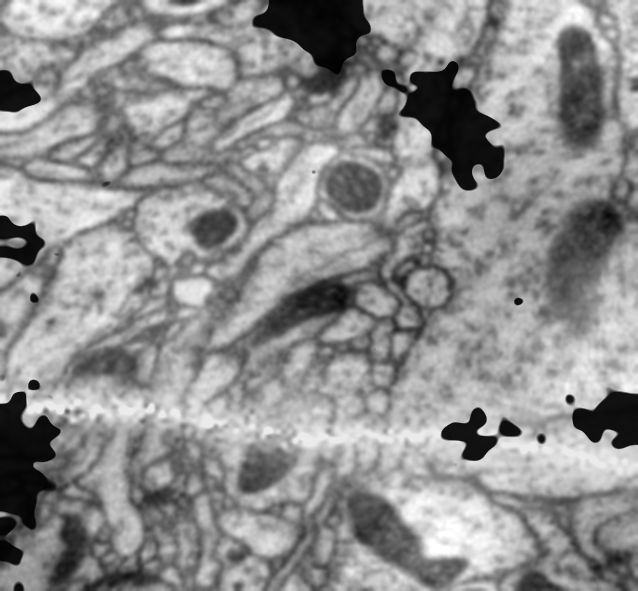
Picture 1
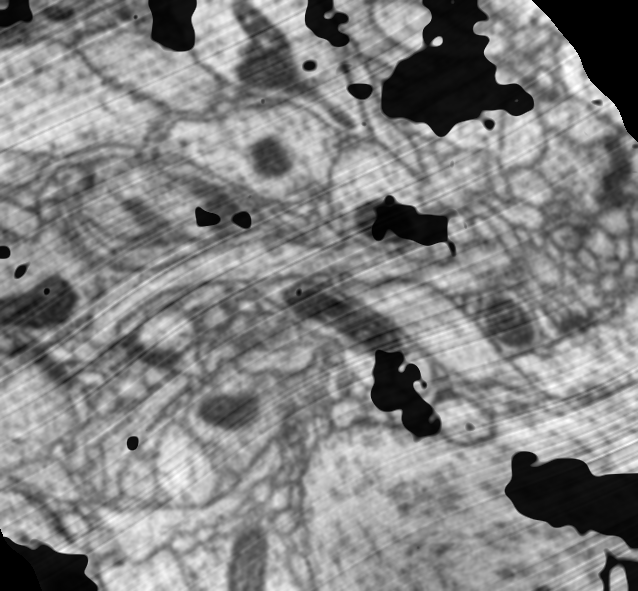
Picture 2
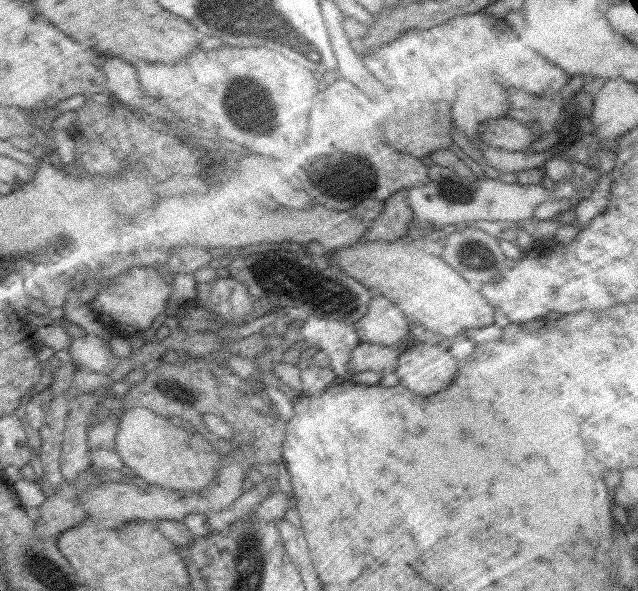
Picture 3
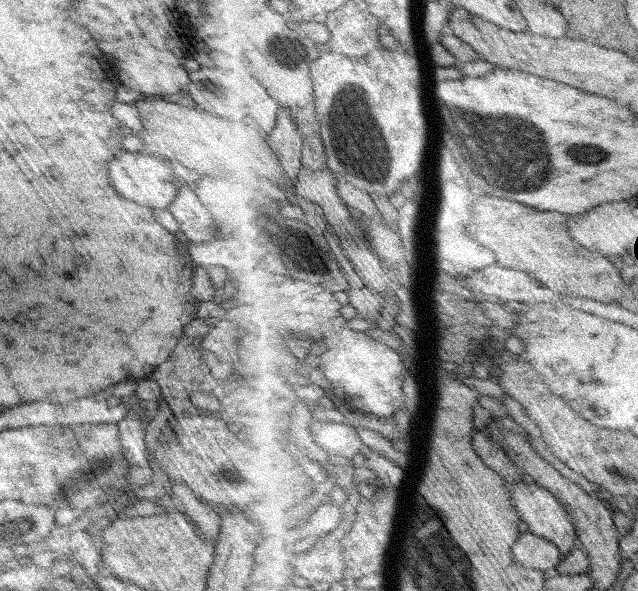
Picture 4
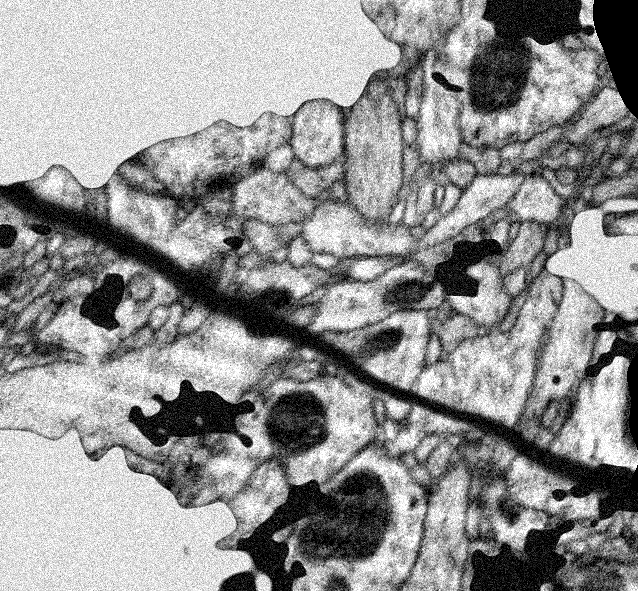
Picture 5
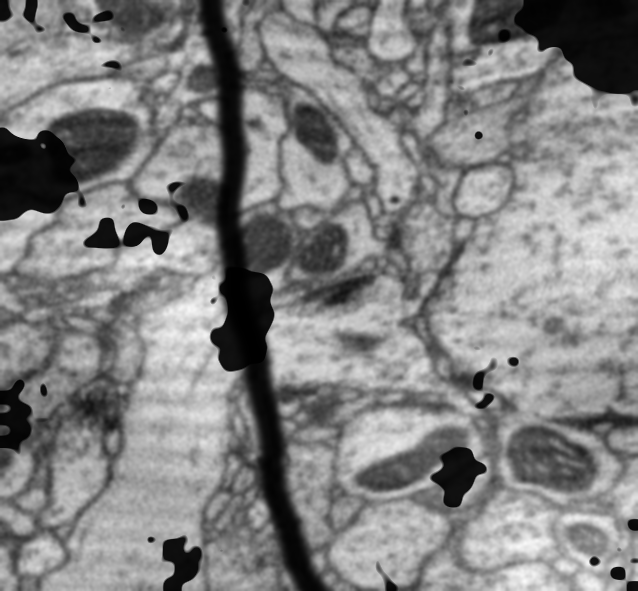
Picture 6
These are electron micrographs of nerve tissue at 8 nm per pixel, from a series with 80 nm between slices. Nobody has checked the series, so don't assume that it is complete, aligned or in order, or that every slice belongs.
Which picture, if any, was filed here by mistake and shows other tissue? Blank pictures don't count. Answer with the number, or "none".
none

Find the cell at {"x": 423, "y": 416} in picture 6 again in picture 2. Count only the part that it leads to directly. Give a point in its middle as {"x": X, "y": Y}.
{"x": 180, "y": 466}

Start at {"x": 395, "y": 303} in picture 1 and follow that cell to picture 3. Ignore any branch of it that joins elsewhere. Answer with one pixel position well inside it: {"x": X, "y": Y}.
{"x": 382, "y": 322}

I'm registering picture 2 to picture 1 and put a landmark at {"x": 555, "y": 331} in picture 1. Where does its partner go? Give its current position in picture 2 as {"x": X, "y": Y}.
{"x": 545, "y": 545}

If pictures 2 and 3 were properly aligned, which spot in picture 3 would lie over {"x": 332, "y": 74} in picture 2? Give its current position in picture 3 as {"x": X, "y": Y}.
{"x": 305, "y": 11}

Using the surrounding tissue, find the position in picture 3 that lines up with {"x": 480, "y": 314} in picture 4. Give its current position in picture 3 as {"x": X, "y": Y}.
{"x": 99, "y": 108}

